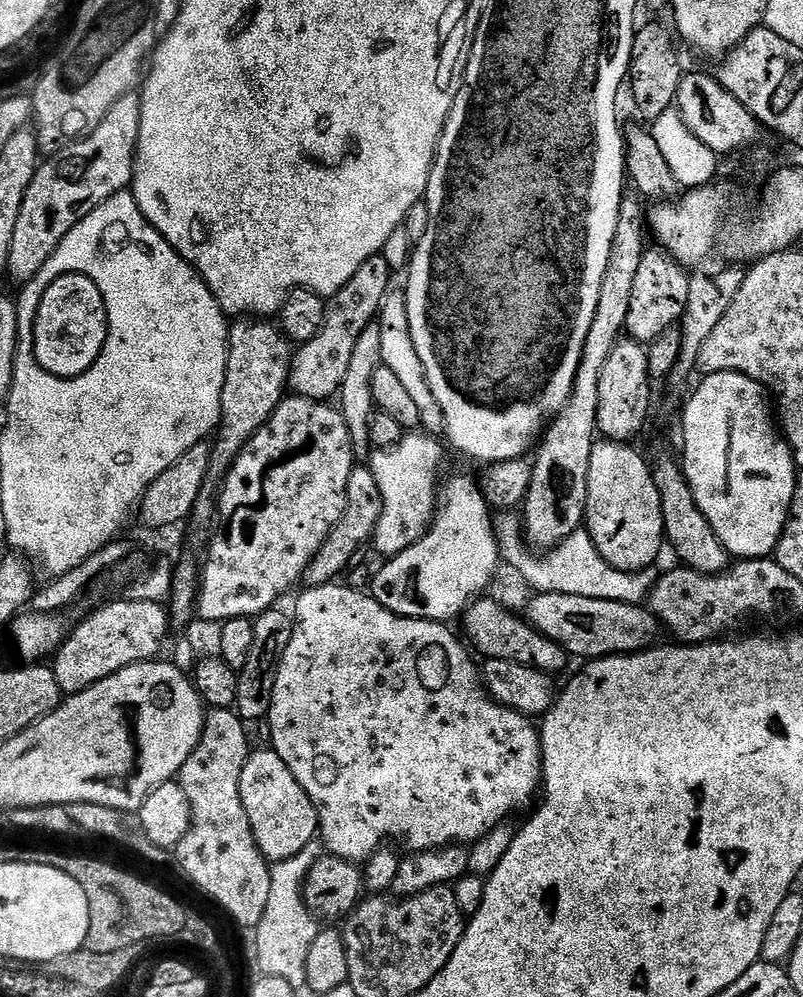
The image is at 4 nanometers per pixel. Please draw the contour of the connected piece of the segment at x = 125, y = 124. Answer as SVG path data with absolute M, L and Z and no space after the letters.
M133 90L118 98L100 125L82 140L49 155L34 174L22 199L13 242L9 248L7 279L20 286L31 285L42 266L56 253L56 247L82 218L102 202L125 191L136 172L136 143L140 125L140 93Z

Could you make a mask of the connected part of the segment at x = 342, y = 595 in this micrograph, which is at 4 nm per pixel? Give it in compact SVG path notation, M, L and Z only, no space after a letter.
M340 582L323 584L317 588L305 587L303 591L296 600L292 637L280 659L274 682L274 698L270 702L266 725L268 724L268 732L272 735L271 751L276 752L278 758L286 762L286 766L290 766L290 774L298 778L298 786L302 786L310 802L314 802L320 819L318 836L331 855L363 862L373 856L385 842L396 842L392 840L401 840L408 850L417 852L446 848L449 844L468 846L494 830L498 822L516 814L512 812L533 803L532 795L535 792L537 795L541 787L544 770L544 755L540 752L537 725L529 717L502 706L488 695L484 689L484 681L480 679L477 661L468 657L469 649L462 643L459 635L456 637L448 629L451 627L447 623L399 616L386 610L386 606L382 606L367 591L343 588Z

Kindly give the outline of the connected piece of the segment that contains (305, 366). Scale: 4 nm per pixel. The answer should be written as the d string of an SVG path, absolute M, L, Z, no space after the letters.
M382 254L366 258L354 273L354 278L342 286L327 301L324 310L322 330L309 344L301 344L295 349L292 365L288 370L289 389L295 390L307 400L331 401L339 393L350 366L350 354L358 342L358 334L377 319L381 304L390 291L394 270Z

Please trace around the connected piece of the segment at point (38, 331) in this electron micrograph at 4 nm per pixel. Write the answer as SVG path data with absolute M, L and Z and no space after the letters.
M86 275L57 276L43 289L32 325L35 356L42 368L64 379L80 376L97 360L108 336L108 315L101 291Z

